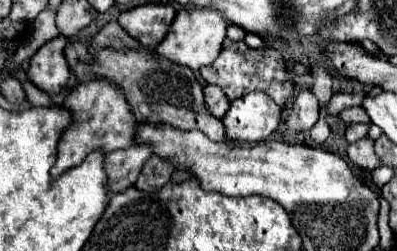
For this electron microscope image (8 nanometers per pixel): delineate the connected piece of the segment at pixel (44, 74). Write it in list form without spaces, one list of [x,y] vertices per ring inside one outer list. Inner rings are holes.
[[[60,34],[46,42],[32,58],[28,68],[28,78],[34,86],[48,94],[60,94],[70,78],[70,68],[62,54],[66,38]]]

